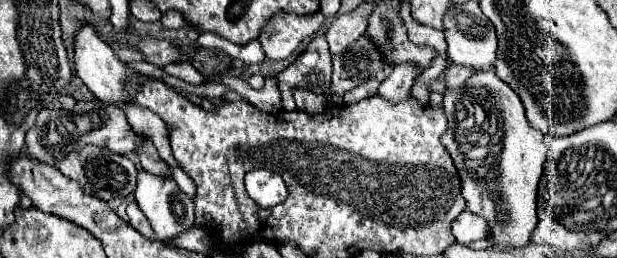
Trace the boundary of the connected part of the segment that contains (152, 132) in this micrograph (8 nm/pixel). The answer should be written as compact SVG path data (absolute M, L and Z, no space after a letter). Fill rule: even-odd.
M126 105L122 107L130 125L138 131L138 133L144 133L158 149L160 157L170 165L170 167L178 167L178 161L174 161L174 155L172 155L172 149L170 149L170 143L168 143L168 135L166 135L166 123L156 115L156 113L150 113L150 109L138 109L138 105Z

